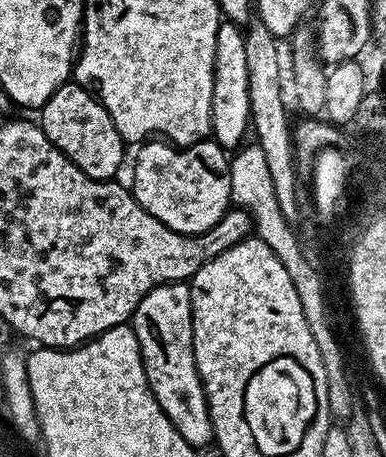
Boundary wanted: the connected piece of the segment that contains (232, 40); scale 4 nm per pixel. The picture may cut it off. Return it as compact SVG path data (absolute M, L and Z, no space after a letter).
M229 22L219 23L216 34L216 58L214 59L214 98L212 108L212 138L227 150L234 150L247 139L246 130L251 127L251 112L249 100L249 76L247 55L245 54L245 40L243 29L239 25Z

